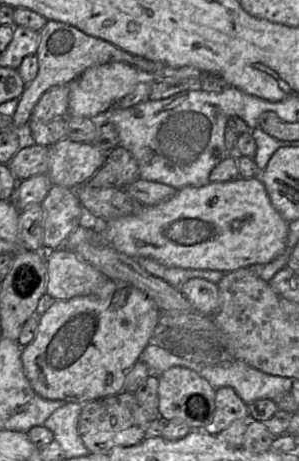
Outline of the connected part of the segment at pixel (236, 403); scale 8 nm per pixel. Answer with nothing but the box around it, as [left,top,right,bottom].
[204,387,249,436]

